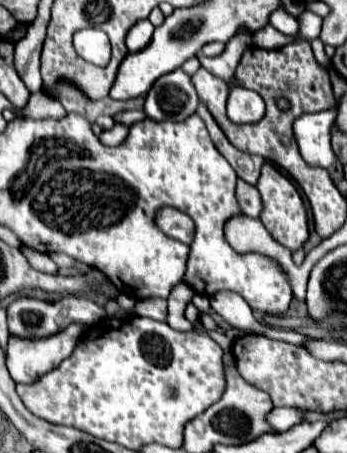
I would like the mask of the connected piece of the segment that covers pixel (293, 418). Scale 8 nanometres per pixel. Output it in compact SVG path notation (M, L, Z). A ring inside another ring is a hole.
M278 407L278 409L272 409L272 413L268 415L268 421L274 429L278 431L288 431L290 427L296 427L304 421L308 411L302 411L298 407Z

